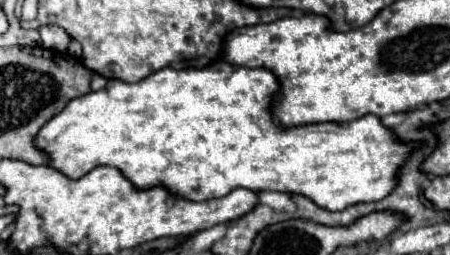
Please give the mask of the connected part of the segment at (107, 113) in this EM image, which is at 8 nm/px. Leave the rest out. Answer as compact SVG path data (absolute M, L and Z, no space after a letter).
M223 60L199 70L161 68L135 84L115 78L109 80L103 90L69 100L65 110L55 114L39 130L33 144L37 150L45 150L45 154L49 154L47 164L61 170L67 178L77 180L95 166L113 166L121 170L137 190L165 186L173 196L193 202L219 198L235 188L247 188L253 192L275 190L301 194L333 212L359 202L381 200L393 190L397 184L397 170L407 160L413 144L397 142L391 130L373 114L341 124L307 124L285 130L275 124L269 110L277 90L279 82L269 70L233 66Z

